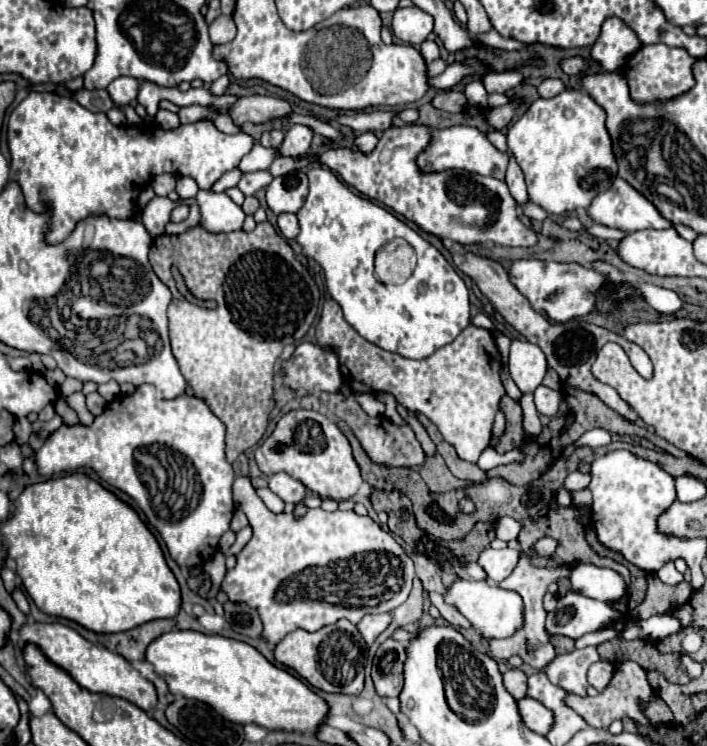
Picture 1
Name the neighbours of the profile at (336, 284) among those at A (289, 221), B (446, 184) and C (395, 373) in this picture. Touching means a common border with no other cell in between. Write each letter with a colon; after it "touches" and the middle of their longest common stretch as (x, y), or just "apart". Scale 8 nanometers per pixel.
A: touches (299, 225)
B: touches (335, 173)
C: touches (386, 349)

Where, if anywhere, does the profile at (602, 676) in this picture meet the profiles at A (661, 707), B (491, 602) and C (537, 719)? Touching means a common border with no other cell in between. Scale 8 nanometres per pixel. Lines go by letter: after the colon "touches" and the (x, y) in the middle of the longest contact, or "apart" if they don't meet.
A: apart
B: apart
C: apart

